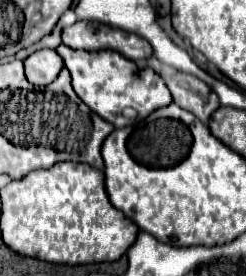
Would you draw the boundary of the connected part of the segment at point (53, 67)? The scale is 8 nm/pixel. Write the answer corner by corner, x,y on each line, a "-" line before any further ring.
53,49
35,51
25,59
25,75
33,85
49,85
61,71
63,59

